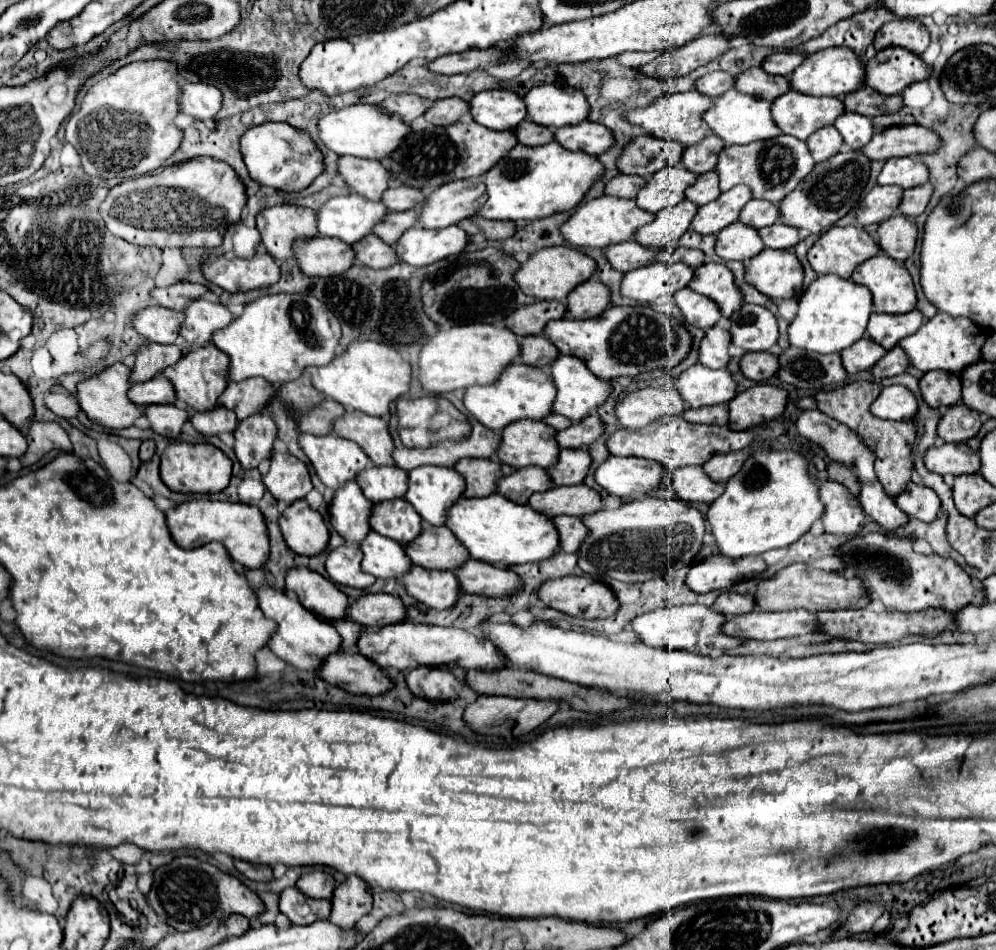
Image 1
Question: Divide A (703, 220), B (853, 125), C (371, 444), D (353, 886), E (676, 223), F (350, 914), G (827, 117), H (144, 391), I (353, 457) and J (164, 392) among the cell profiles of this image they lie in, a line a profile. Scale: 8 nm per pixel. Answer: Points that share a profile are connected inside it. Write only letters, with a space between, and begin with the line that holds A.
A
B
C
D F
E
G
H J
I

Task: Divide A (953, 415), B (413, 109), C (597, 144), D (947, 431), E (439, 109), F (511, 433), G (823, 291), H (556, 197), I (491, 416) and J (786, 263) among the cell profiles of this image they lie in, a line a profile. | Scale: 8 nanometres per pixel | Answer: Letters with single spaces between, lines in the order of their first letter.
A D
B
C
E
F
G
H
I
J

